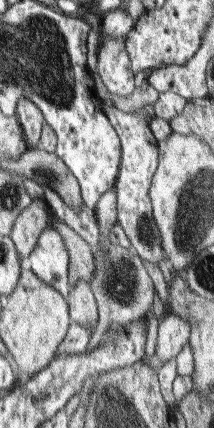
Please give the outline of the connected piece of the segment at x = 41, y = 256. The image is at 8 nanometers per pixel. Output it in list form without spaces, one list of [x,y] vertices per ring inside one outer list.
[[[45,228],[41,232],[27,263],[35,276],[68,299],[71,288],[68,279],[69,254],[55,228]]]

